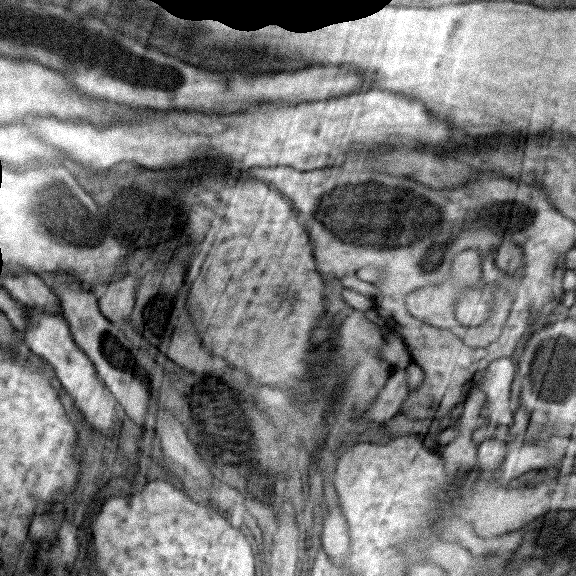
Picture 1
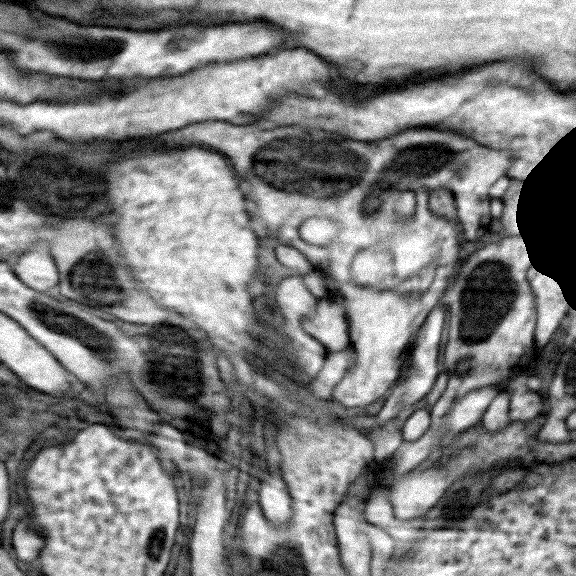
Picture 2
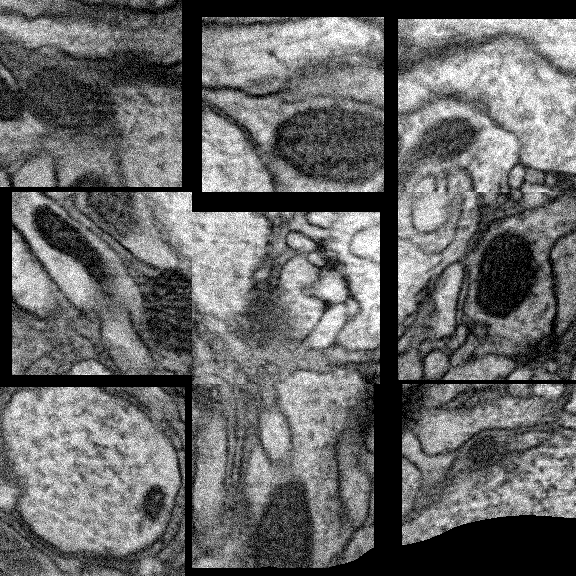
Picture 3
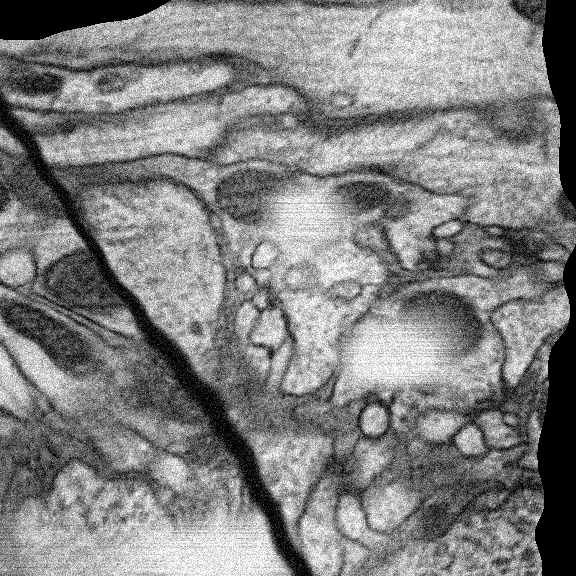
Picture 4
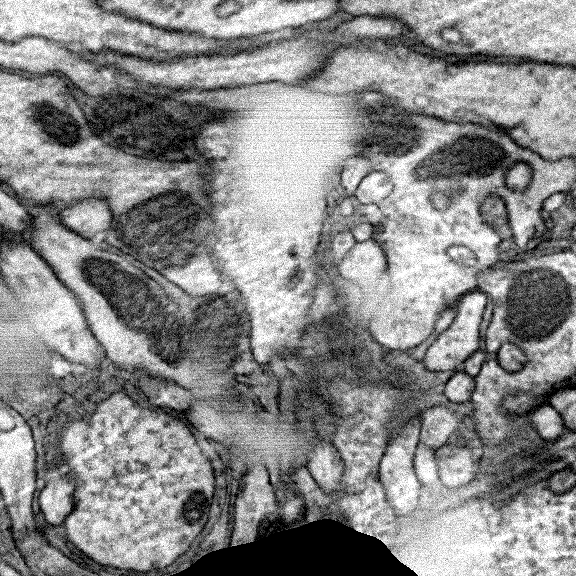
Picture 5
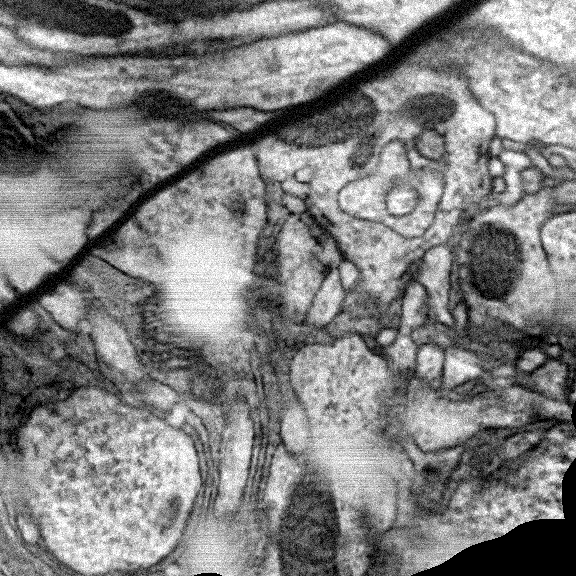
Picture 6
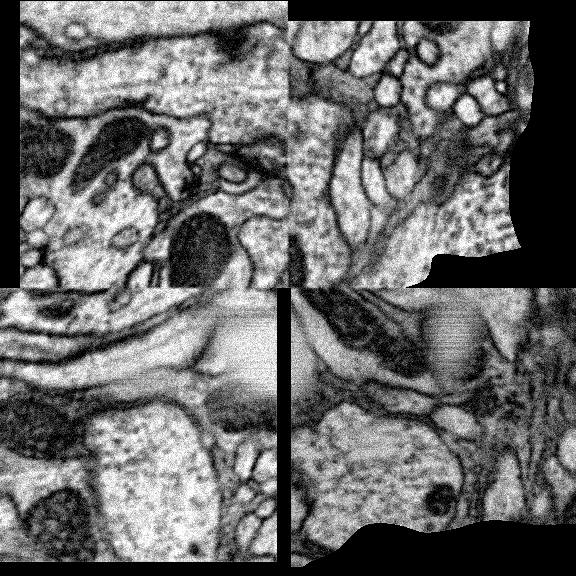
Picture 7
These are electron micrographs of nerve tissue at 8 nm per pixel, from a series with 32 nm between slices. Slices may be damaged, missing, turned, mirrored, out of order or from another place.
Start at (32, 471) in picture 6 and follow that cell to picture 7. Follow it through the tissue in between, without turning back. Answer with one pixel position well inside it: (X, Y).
(381, 479)

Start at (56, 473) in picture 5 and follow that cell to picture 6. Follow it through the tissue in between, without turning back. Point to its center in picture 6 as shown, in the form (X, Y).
(30, 531)

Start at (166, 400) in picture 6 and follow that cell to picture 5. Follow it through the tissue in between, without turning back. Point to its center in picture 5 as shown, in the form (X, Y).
(212, 424)

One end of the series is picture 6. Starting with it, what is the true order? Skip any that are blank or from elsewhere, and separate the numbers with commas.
6, 1, 3, 2, 4, 7, 5

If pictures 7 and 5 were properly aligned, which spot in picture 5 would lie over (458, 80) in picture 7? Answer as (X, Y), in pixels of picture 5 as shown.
(539, 389)

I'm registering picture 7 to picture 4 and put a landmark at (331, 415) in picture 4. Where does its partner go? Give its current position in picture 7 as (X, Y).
(348, 84)

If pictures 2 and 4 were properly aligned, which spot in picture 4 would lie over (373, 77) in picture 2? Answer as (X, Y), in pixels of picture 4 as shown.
(355, 113)

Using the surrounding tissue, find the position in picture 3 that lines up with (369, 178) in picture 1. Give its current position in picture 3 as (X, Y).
(333, 102)

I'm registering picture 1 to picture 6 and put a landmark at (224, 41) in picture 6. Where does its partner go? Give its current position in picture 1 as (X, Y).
(271, 101)

